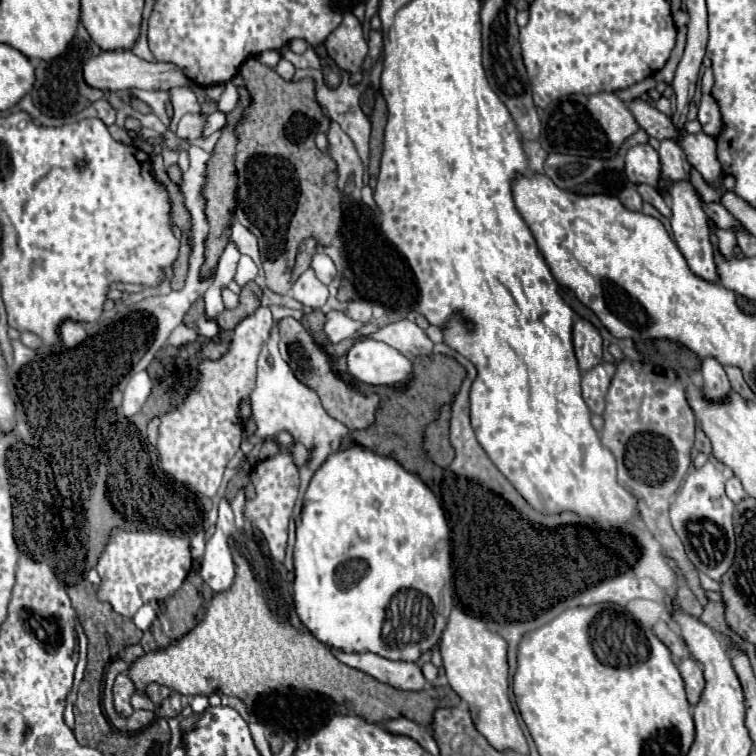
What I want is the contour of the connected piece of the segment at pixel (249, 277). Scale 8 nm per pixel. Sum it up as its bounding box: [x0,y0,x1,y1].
[235,255,257,285]

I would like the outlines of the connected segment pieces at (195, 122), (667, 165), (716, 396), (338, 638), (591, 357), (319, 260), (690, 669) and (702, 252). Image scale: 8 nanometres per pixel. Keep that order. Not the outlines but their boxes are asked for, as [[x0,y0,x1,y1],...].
[[177,115,205,141],[659,137,689,189],[701,359,729,401],[293,445,451,661],[573,319,603,371],[311,251,337,285],[679,657,705,705],[669,181,717,281]]

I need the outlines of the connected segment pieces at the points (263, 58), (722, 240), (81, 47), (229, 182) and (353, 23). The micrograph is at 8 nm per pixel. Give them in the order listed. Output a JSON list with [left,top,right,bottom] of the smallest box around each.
[[257,50,281,69],[709,219,737,253],[31,27,105,117],[201,89,247,279],[325,13,367,81]]

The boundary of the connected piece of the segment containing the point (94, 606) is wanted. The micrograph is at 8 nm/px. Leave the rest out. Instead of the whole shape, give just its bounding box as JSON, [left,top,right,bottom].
[67,579,143,669]

